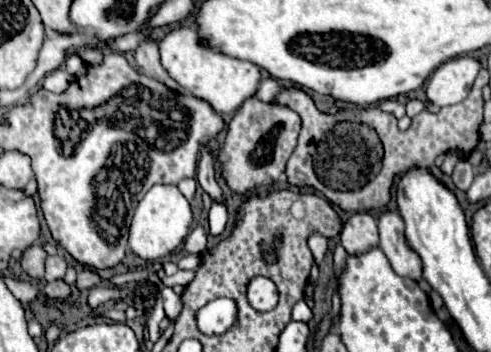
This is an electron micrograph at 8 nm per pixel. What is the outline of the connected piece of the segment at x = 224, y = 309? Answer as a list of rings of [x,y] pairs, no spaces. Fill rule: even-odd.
[[[225,297],[209,302],[196,315],[199,330],[208,336],[227,332],[235,324],[235,318],[237,318],[235,301]]]

